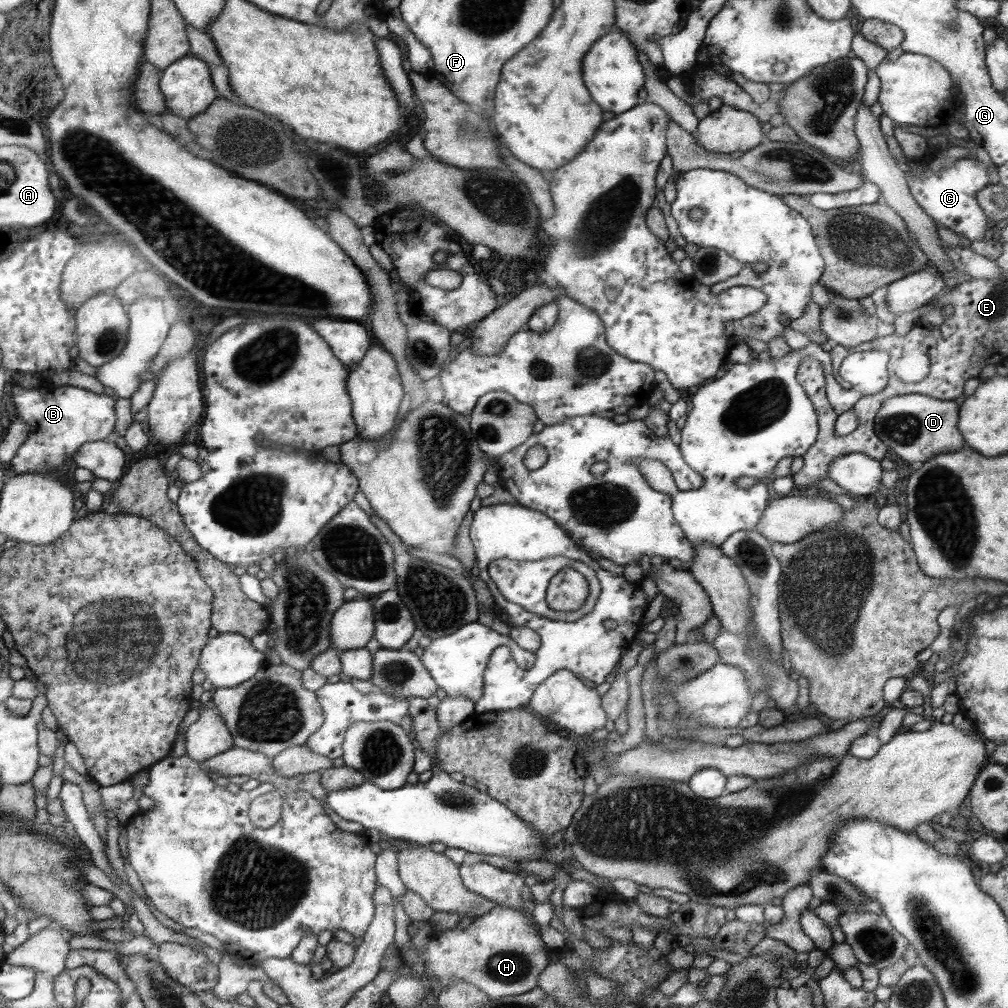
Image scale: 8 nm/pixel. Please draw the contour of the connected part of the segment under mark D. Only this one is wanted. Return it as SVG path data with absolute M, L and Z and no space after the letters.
M921 394L891 396L881 402L875 418L875 433L895 456L913 466L927 463L935 455L963 449L965 442L957 430L958 410L953 401L935 399Z

